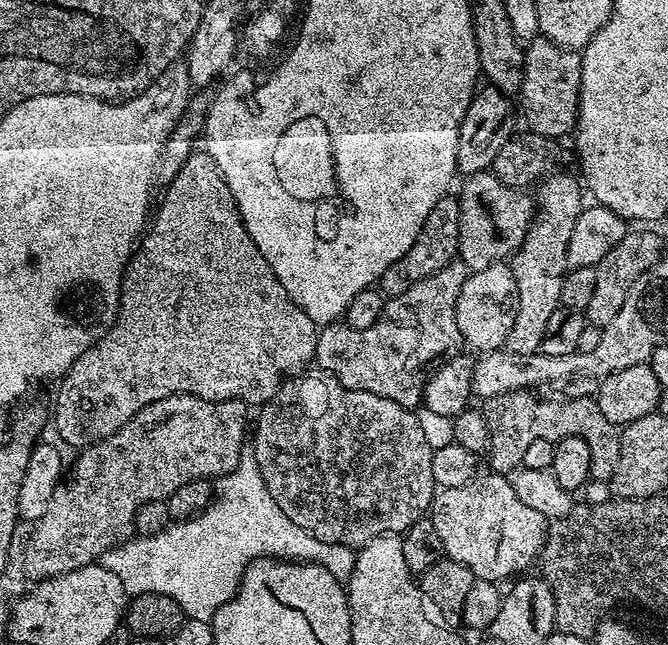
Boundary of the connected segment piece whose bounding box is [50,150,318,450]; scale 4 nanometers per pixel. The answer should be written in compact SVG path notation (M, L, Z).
M203 150L193 151L178 170L178 174L171 177L167 184L164 201L157 212L155 209L150 227L143 233L124 270L120 287L120 309L114 326L97 344L86 349L59 381L60 389L56 392L56 405L50 408L50 420L51 423L52 420L56 423L56 430L61 438L70 447L76 448L75 450L83 450L89 444L96 443L98 438L114 434L122 426L126 426L126 422L139 414L147 404L167 396L197 396L203 400L242 400L249 406L263 406L275 398L276 392L285 380L301 375L313 363L318 325L292 301L290 294L286 294L282 282L278 282L274 270L270 270L270 262L266 262L258 246L254 246L244 225L244 219L241 218L238 206L234 202L234 194L230 194L230 186L226 186L226 178L222 170L218 170L214 158Z

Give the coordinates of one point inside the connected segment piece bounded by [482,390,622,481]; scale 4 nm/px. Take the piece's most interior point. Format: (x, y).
(515, 420)

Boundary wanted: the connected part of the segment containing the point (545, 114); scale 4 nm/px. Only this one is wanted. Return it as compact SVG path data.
M537 38L524 48L524 73L518 93L518 108L524 111L524 120L532 132L549 138L564 138L568 131L576 127L576 117L580 114L580 83L582 82L582 62L579 51L564 48L552 40Z

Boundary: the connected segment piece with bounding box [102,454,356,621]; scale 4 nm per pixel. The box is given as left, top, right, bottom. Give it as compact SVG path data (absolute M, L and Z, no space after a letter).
M245 454L240 457L238 466L230 470L230 474L221 476L215 481L212 502L203 512L188 520L169 523L167 528L153 536L137 535L122 544L117 544L104 555L102 563L105 568L118 574L118 582L122 582L124 591L129 597L151 592L166 594L174 598L178 606L182 606L187 619L211 621L215 612L236 596L236 591L240 588L240 580L249 564L261 558L291 558L296 562L321 564L323 568L328 568L330 574L334 574L337 580L344 582L354 570L356 552L341 544L322 542L306 530L302 530L302 526L290 522L290 518L282 514L282 506L274 502L258 470L255 455Z

